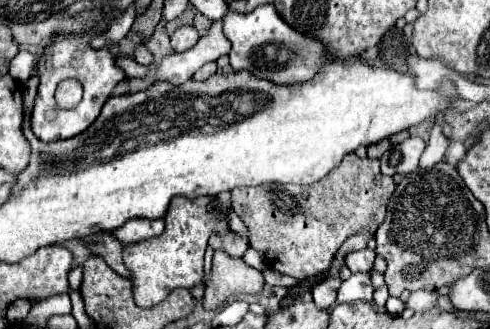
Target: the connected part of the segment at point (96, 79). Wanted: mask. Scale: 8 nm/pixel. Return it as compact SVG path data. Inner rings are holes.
M94 29L84 31L84 33L56 33L52 37L52 43L44 47L42 57L38 59L36 75L40 79L40 85L38 85L38 95L36 95L36 103L32 109L32 131L36 133L36 137L40 137L46 143L58 141L58 139L70 139L82 133L84 129L88 129L100 115L100 109L110 97L112 89L126 77L124 69L116 65L116 59L120 55L120 45L112 43L102 49L92 49L90 41L94 35L96 35ZM64 79L78 79L84 87L84 97L74 109L60 109L60 115L56 121L46 121L44 111L48 107L56 107L54 91L58 83Z

